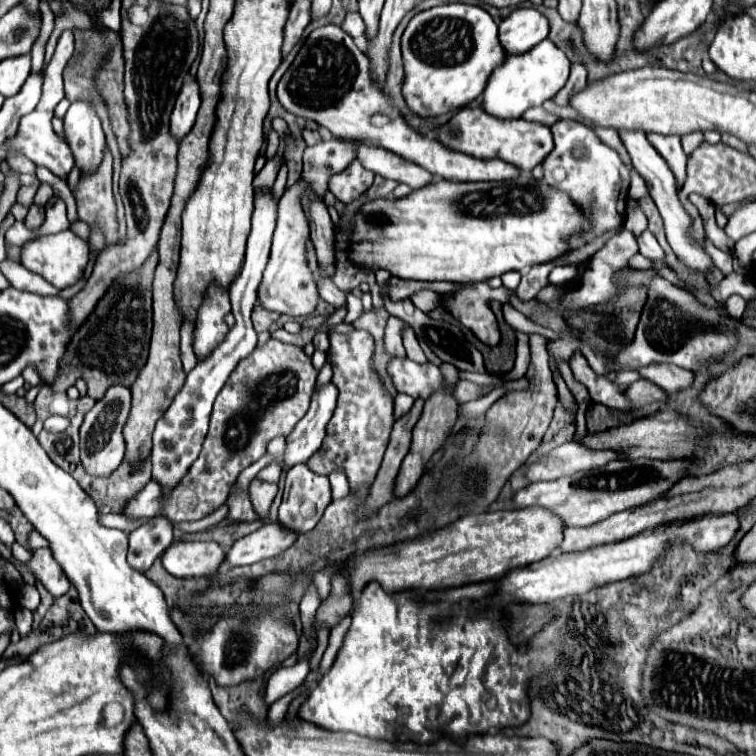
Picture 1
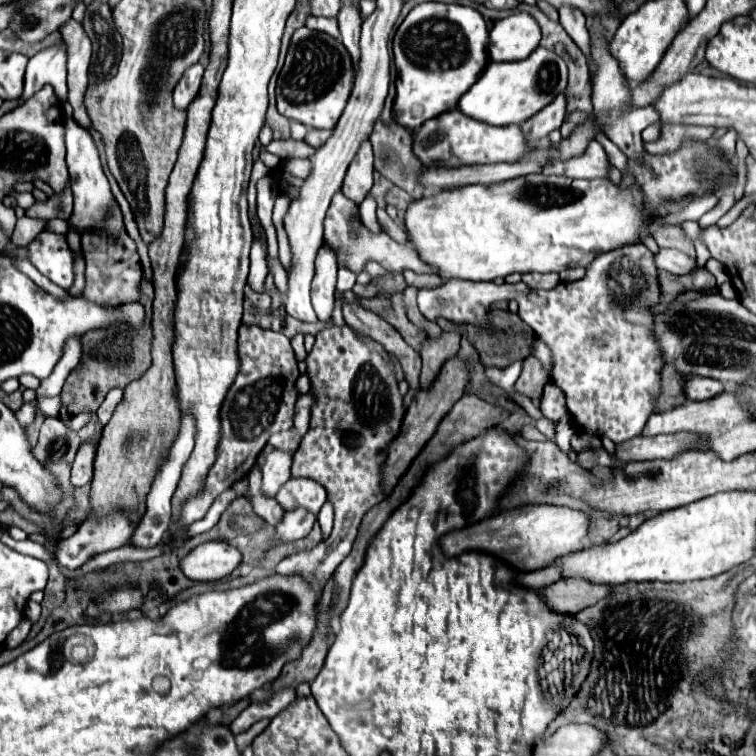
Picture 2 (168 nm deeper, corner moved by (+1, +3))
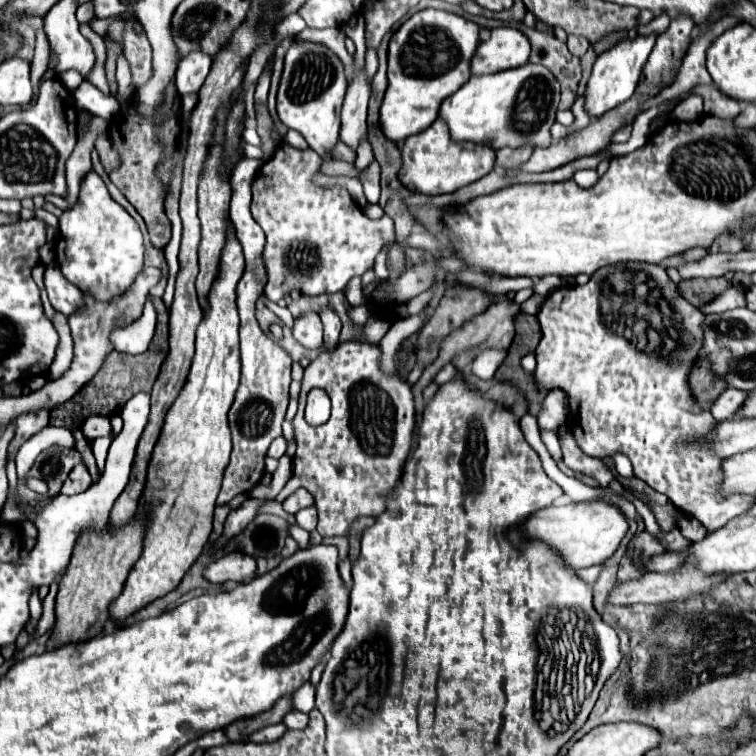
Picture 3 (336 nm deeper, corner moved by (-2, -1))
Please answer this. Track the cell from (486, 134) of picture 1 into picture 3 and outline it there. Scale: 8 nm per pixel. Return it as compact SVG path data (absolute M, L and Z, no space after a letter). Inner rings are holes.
M438 118L424 132L408 136L402 146L402 182L406 182L418 194L444 194L454 192L478 178L486 176L496 166L496 150L476 142L456 142L450 138L450 130L442 118Z

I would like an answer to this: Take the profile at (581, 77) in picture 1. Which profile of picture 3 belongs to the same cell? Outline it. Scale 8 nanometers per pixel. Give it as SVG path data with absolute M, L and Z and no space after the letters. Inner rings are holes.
M520 146L520 148L500 148L496 152L496 168L510 168L510 166L520 166L532 156L534 148L530 146Z

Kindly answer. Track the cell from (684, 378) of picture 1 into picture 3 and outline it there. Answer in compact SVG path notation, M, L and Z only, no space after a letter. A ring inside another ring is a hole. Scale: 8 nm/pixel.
M726 388L712 404L710 412L712 416L722 422L722 420L728 420L730 414L734 414L734 410L738 410L738 406L742 406L742 402L746 400L746 392L742 390L734 390L734 388Z

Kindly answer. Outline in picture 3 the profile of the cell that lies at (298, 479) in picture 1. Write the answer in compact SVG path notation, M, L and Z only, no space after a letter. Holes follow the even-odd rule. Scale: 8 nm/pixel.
M304 488L296 490L292 496L288 496L288 498L282 502L284 510L290 512L290 514L296 514L298 510L308 508L308 506L312 506L312 504L314 504L314 496L312 496L308 490L304 490Z

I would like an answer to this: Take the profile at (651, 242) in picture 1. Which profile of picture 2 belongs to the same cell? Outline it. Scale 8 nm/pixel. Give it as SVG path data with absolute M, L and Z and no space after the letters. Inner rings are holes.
M665 248L661 250L657 256L655 256L655 264L659 270L667 270L671 274L677 274L677 276L683 276L683 274L689 274L697 268L697 260L687 256L685 252L681 250L671 250L671 248Z

